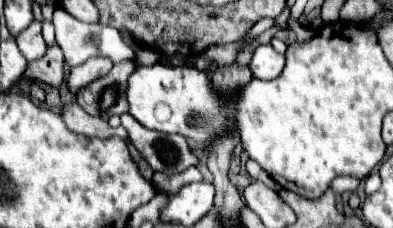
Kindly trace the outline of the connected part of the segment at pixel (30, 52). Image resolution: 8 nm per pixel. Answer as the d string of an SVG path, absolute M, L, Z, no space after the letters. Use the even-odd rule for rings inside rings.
M33 20L31 26L27 30L23 30L23 34L17 36L17 44L19 44L21 54L27 58L27 62L43 58L43 54L47 52L47 46L41 36L41 22Z

